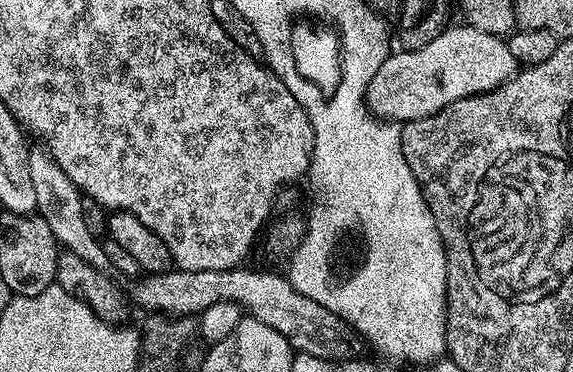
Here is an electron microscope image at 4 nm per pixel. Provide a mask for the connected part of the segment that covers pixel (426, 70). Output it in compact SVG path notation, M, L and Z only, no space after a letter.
M468 25L453 26L446 26L435 41L427 41L419 49L397 49L386 57L365 90L365 105L372 114L382 121L404 125L413 119L431 117L463 97L495 89L517 74L517 58L502 36Z

